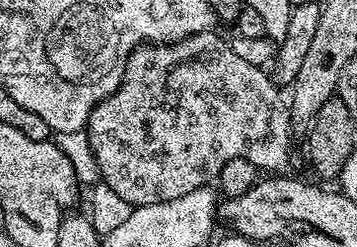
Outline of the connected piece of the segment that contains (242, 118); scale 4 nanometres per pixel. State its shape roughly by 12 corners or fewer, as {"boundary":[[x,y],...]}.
{"boundary":[[215,31],[144,43],[85,136],[133,207],[229,159],[283,171],[291,111]]}

